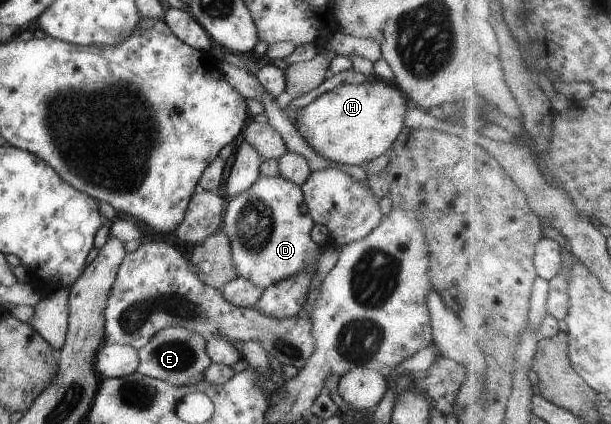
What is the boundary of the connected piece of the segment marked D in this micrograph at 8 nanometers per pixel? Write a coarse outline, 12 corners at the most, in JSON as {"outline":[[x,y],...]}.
{"outline":[[259,175],[221,230],[237,275],[265,288],[316,263],[300,186]]}

